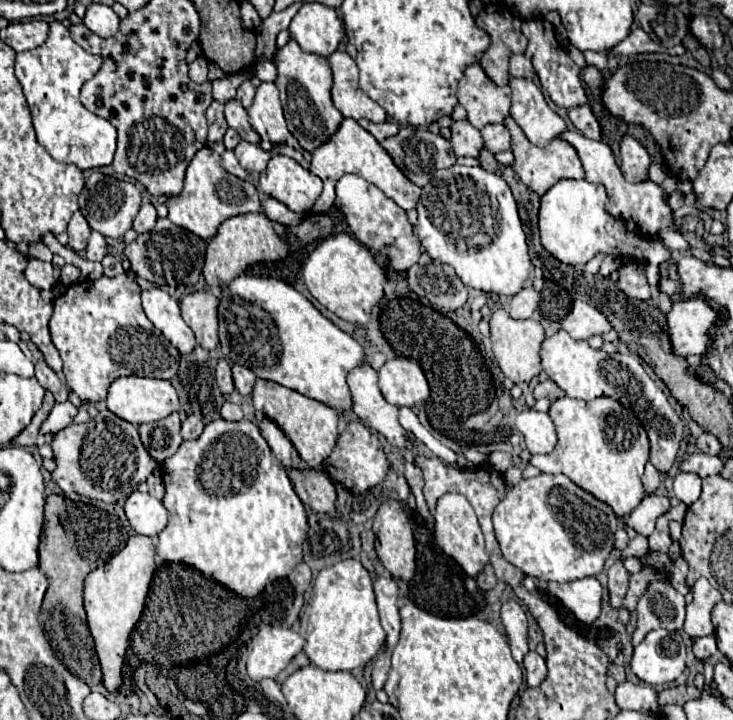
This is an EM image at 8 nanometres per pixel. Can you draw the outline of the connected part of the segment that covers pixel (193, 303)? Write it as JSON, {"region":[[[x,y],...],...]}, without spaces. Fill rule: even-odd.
{"region":[[[193,292],[181,300],[181,316],[195,332],[203,350],[213,350],[219,344],[217,338],[217,306],[219,298],[211,292]]]}

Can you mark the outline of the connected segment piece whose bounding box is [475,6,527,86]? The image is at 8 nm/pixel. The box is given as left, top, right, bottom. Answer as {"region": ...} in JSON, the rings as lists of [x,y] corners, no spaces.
{"region":[[[491,6],[481,10],[475,22],[491,36],[491,48],[487,48],[481,66],[497,86],[505,86],[509,82],[509,58],[513,48],[517,48],[517,54],[523,54],[527,48],[521,20],[513,16],[509,8]]]}

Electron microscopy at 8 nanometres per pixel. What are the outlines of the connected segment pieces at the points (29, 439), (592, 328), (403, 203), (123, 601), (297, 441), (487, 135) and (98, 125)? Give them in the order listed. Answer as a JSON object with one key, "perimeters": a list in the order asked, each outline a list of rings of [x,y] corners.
{"perimeters":[[[[45,392],[43,406],[37,410],[37,414],[35,414],[33,420],[31,420],[31,424],[15,438],[15,444],[17,444],[17,446],[33,446],[33,444],[35,444],[35,440],[37,440],[37,436],[39,436],[39,428],[41,428],[41,424],[45,422],[45,418],[49,416],[53,404],[55,404],[53,394],[51,394],[51,392]]],[[[577,300],[569,316],[561,322],[561,328],[569,332],[575,340],[589,340],[591,336],[609,332],[611,324],[595,306]]],[[[345,118],[343,124],[339,126],[339,132],[335,136],[331,136],[331,140],[323,146],[319,146],[313,152],[313,160],[311,160],[311,168],[313,174],[317,174],[319,178],[331,178],[331,180],[339,180],[343,174],[357,174],[363,176],[367,182],[375,184],[377,188],[381,188],[387,196],[391,196],[391,200],[395,200],[403,210],[413,210],[417,206],[421,188],[415,186],[393,162],[393,158],[387,154],[387,150],[365,130],[357,124],[357,120],[353,118]]],[[[131,536],[127,546],[113,556],[103,568],[95,568],[85,580],[85,610],[91,634],[95,638],[95,650],[103,668],[103,684],[109,692],[117,692],[121,686],[121,668],[129,646],[131,630],[141,618],[149,584],[157,570],[156,549],[147,536]]],[[[259,378],[253,388],[253,404],[259,414],[269,416],[271,420],[275,420],[283,428],[283,432],[289,436],[289,440],[293,442],[293,446],[297,448],[297,452],[301,454],[301,458],[307,464],[313,464],[315,468],[321,466],[323,460],[335,448],[339,414],[333,408],[325,406],[323,402],[317,402],[309,396],[303,396],[303,394],[299,394],[291,388],[285,388],[277,382],[269,382],[269,380]]],[[[489,124],[481,130],[481,134],[485,140],[485,148],[491,150],[493,154],[511,150],[511,134],[503,124]]],[[[57,20],[51,22],[49,38],[33,50],[19,52],[15,60],[15,76],[19,78],[25,98],[33,114],[33,126],[39,144],[63,164],[75,164],[79,170],[101,168],[113,162],[115,154],[115,126],[89,112],[79,102],[81,86],[95,76],[101,58],[85,52],[69,36],[69,30]]]]}

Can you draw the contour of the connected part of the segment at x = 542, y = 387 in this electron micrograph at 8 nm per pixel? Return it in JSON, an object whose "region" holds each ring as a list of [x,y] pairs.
{"region":[[[541,380],[541,382],[537,384],[537,394],[547,396],[549,400],[557,400],[557,398],[565,396],[565,392],[563,392],[555,382],[551,382],[551,380]]]}

